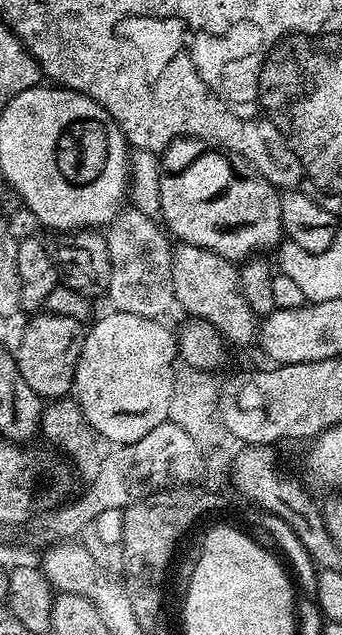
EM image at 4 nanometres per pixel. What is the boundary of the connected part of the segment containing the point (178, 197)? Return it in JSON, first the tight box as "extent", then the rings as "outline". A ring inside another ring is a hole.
{"extent":[160,139,283,265],"outline":[[[175,139],[167,142],[165,151],[161,152],[160,168],[160,219],[178,243],[203,247],[238,265],[255,253],[273,252],[283,242],[279,188],[262,178],[262,174],[235,151],[227,151],[205,139]]]}

